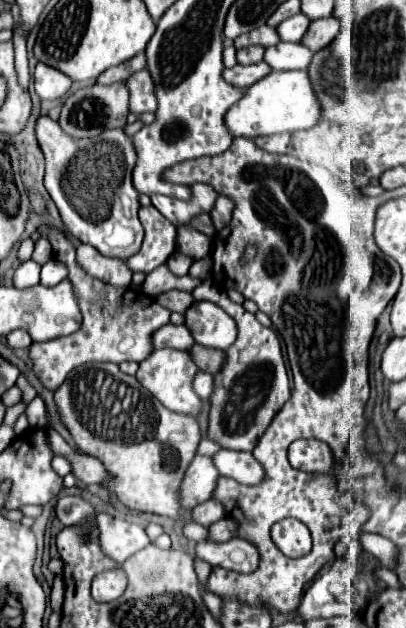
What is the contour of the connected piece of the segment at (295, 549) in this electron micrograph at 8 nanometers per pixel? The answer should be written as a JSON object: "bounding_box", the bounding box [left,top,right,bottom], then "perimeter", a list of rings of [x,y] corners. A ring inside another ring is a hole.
{"bounding_box":[272,519,312,557],"perimeter":[[[282,519],[272,525],[272,541],[288,557],[302,557],[312,549],[312,539],[308,527],[298,519]]]}

